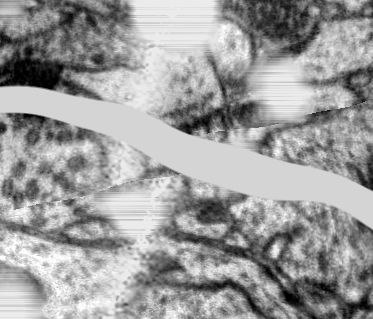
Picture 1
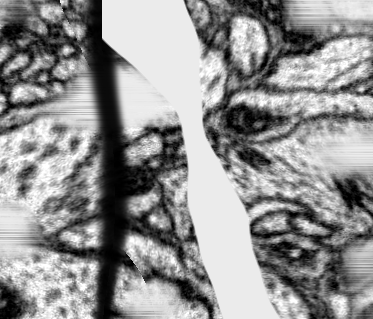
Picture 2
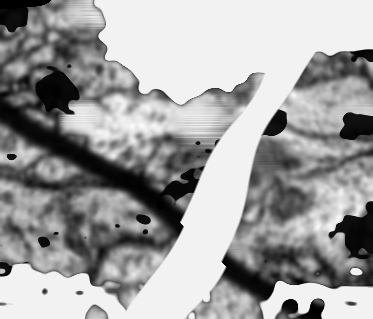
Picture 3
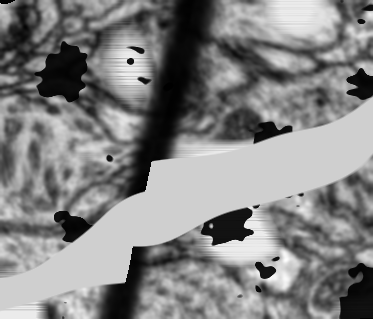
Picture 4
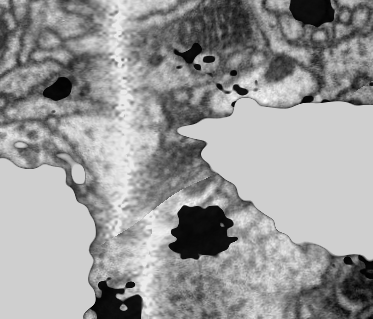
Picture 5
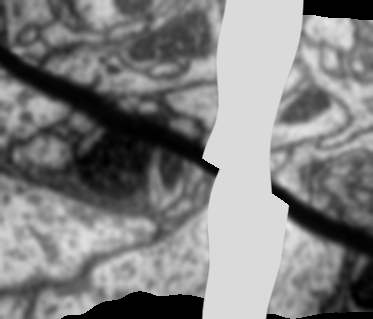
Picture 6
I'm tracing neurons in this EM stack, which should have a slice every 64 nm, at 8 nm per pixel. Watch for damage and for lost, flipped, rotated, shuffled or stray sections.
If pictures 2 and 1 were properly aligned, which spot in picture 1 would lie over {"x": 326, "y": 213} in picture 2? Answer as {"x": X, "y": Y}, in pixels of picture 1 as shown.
{"x": 338, "y": 242}

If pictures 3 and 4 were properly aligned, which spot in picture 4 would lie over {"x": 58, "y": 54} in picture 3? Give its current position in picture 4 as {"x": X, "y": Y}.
{"x": 96, "y": 44}

